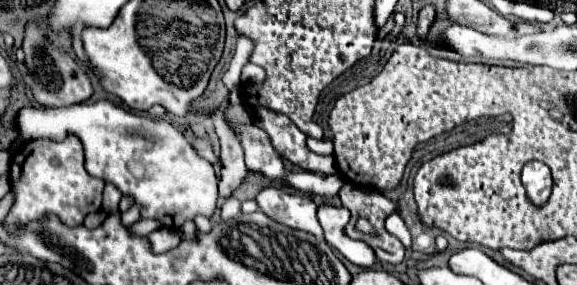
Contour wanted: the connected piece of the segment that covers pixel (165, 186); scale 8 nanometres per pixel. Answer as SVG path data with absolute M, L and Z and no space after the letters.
M101 100L95 104L73 104L67 108L23 108L17 116L17 128L25 140L63 140L67 134L75 134L85 146L87 172L95 178L103 178L105 182L113 182L123 194L131 194L135 202L143 206L141 216L161 220L165 228L181 228L185 220L193 220L197 214L209 218L215 212L219 194L213 166L207 160L199 158L187 138L163 118L137 116L113 102Z

